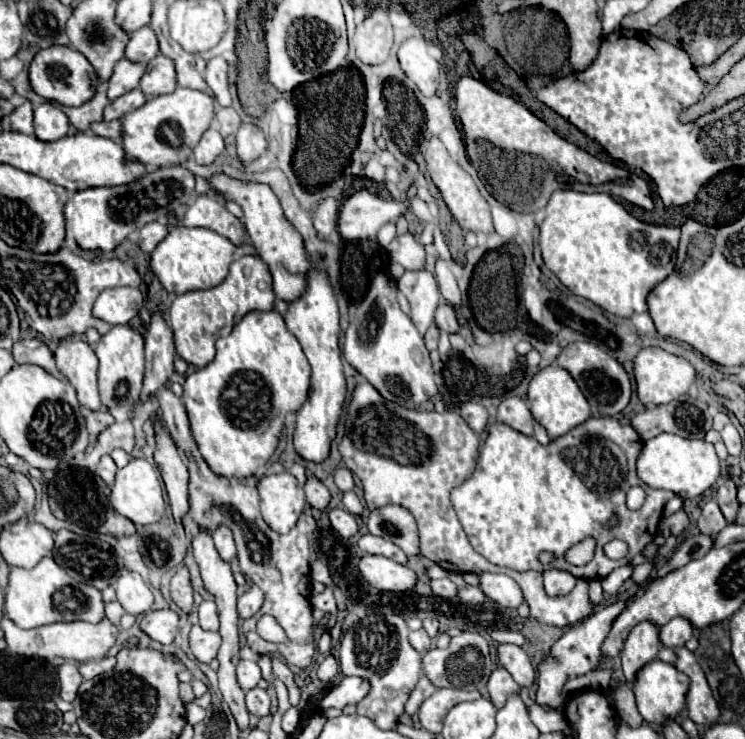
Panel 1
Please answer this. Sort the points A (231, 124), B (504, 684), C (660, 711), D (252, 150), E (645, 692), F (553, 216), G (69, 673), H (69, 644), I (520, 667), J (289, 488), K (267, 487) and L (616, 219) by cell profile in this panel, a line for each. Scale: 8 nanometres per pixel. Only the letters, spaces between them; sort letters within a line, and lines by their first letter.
A
B
C E
D
F L
G
H
I
J K

